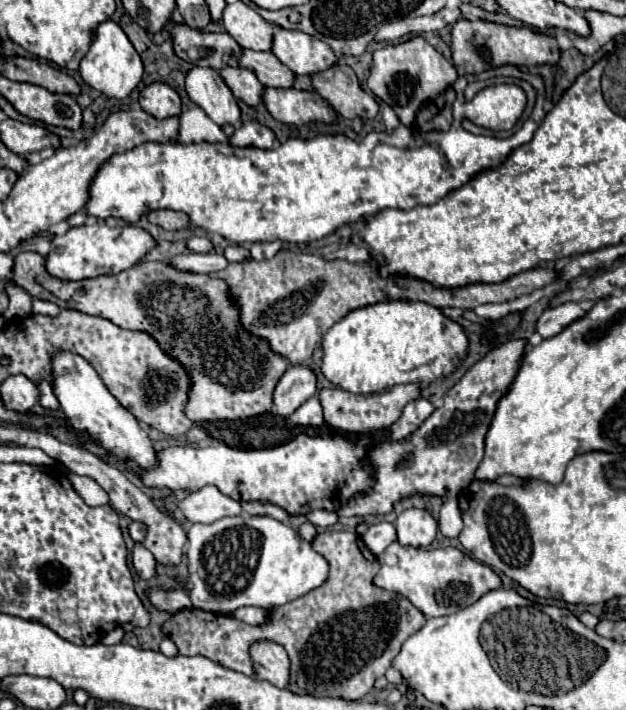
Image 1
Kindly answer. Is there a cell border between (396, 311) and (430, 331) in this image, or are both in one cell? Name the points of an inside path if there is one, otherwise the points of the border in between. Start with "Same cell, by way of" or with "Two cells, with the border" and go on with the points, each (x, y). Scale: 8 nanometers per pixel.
Same cell, by way of (432, 324)

